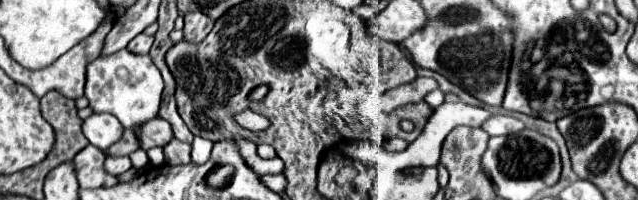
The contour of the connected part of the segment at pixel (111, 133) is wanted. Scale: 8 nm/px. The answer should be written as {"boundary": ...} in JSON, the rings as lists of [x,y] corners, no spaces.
{"boundary":[[[93,113],[89,119],[83,121],[83,133],[91,145],[105,151],[121,139],[123,125],[109,113]]]}

